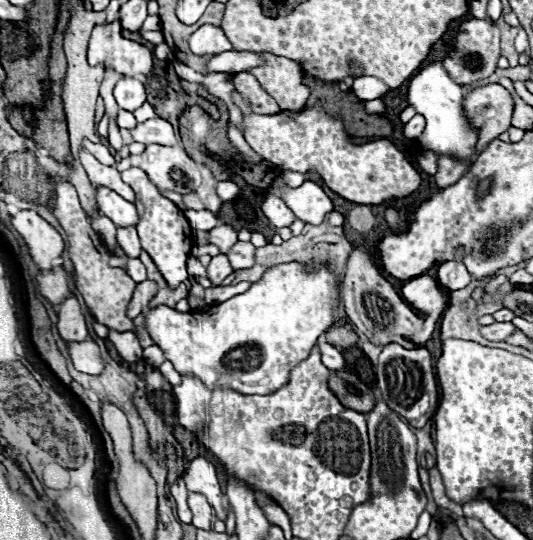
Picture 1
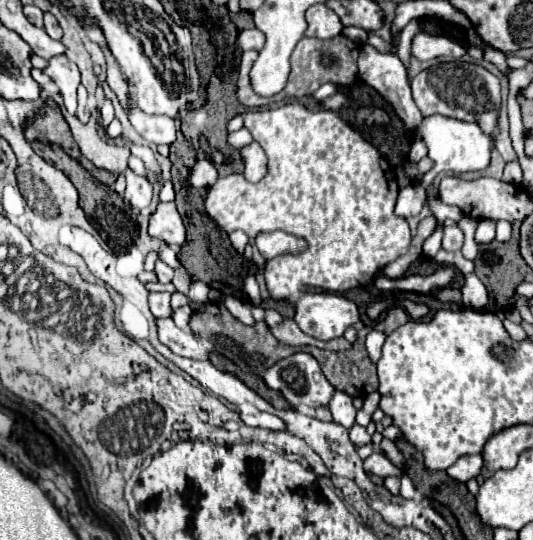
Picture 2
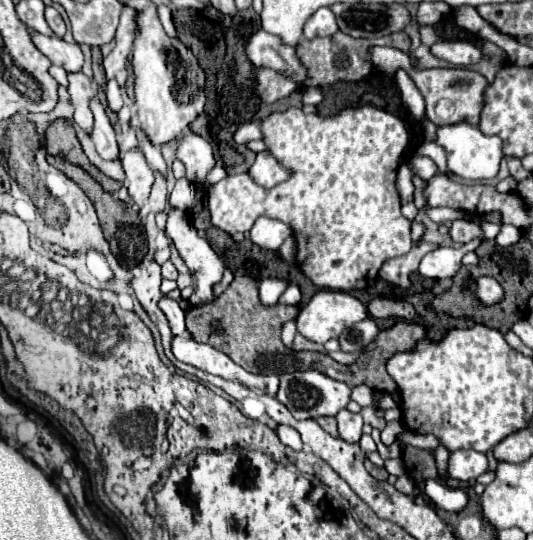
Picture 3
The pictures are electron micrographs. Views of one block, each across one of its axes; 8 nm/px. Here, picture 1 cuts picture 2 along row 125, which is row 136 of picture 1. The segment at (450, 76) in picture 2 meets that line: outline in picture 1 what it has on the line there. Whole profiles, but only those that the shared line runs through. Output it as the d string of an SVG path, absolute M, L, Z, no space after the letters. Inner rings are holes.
M500 84L476 86L462 102L464 114L478 132L476 154L512 126L514 96Z

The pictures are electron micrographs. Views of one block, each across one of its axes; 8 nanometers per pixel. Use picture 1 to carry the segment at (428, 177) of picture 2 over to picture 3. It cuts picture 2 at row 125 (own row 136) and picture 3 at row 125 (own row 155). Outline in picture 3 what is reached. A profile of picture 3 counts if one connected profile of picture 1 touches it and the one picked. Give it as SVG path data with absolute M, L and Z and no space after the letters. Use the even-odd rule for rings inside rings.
M468 122L438 126L436 144L440 144L446 150L446 166L456 176L468 180L486 180L498 174L498 166L502 160L502 140L498 136L486 136L478 126L472 126Z

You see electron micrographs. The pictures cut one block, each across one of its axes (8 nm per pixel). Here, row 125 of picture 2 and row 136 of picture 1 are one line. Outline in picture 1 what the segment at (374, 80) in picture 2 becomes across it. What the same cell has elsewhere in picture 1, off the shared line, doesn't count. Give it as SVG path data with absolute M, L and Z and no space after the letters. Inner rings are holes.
M414 116L408 124L404 124L404 136L410 138L410 140L416 140L424 130L424 118L422 116Z

